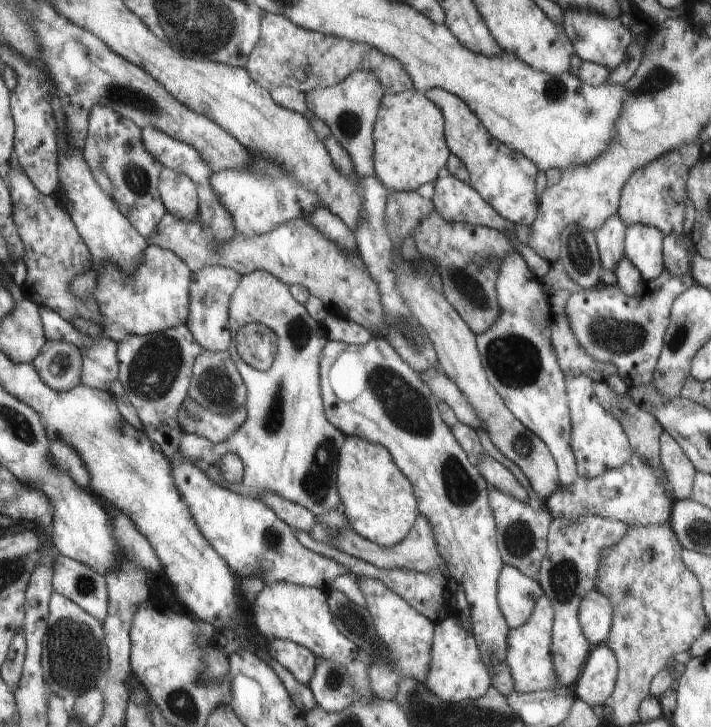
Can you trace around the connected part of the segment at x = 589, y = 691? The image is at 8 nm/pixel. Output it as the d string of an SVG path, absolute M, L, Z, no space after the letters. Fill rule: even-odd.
M605 644L593 648L589 658L585 660L581 676L573 684L575 698L587 702L591 708L603 706L603 702L615 690L617 672L619 672L619 666L613 650Z

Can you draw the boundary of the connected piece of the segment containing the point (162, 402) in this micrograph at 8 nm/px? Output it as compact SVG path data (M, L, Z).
M187 324L157 334L129 336L127 342L121 342L119 380L125 388L125 396L137 408L137 416L143 424L143 430L153 438L153 442L161 446L161 452L169 458L175 458L187 436L179 412L191 396L195 380L195 360L205 350L207 348L195 338Z

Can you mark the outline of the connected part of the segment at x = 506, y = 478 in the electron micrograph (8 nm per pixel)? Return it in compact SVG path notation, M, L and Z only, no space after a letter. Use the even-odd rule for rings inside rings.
M487 456L487 460L485 460L483 464L479 464L479 466L481 466L481 474L485 476L485 480L487 480L489 486L495 486L495 488L501 490L503 494L509 494L511 498L529 504L527 492L521 488L521 484L515 480L515 476L513 476L505 466L501 466L497 460L493 460L493 458L489 458L489 456Z

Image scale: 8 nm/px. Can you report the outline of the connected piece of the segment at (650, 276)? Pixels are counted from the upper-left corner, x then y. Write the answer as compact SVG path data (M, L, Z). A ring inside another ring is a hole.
M635 224L625 234L625 258L643 274L645 282L655 282L663 272L663 240L665 234L651 226Z

